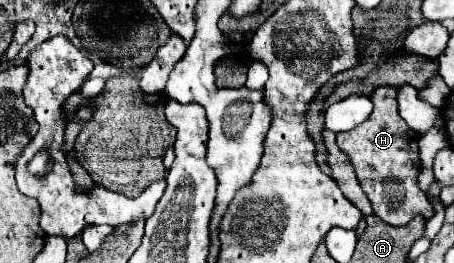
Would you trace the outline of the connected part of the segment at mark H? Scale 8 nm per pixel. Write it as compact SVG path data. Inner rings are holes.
M377 87L371 95L373 113L369 119L351 131L337 133L337 145L349 157L357 181L371 201L373 215L387 225L407 225L415 215L423 215L425 219L433 215L433 207L417 179L421 171L417 151L419 135L399 117L397 91L399 87Z

